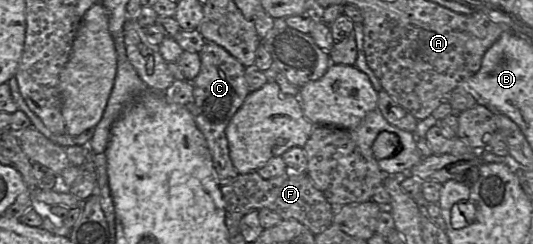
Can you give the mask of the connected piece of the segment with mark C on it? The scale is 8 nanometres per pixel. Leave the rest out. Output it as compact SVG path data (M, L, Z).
M206 42L199 55L200 71L192 81L189 81L192 82L194 89L194 103L191 113L196 126L206 139L215 175L221 187L232 183L239 174L229 156L225 130L232 116L250 93L245 77L246 67L226 49L213 42Z

